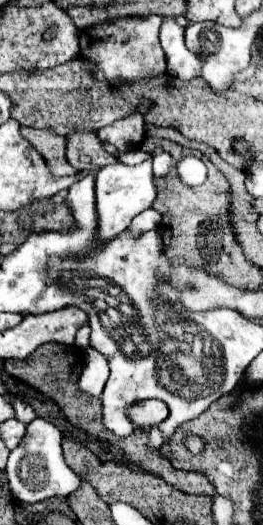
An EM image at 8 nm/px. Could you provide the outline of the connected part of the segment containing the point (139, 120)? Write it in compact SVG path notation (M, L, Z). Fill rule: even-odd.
M139 107L139 111L99 129L97 137L101 141L113 145L117 151L137 149L145 139L145 119L143 119L145 111L147 111L145 107Z

